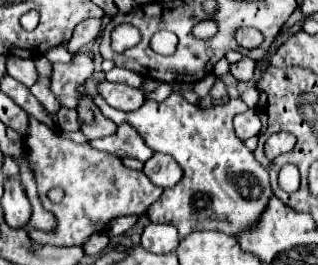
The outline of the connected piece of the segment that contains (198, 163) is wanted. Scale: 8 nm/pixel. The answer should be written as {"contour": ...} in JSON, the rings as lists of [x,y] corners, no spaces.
{"contour":[[[171,94],[163,102],[145,100],[145,104],[133,112],[121,112],[121,110],[111,108],[103,100],[103,96],[95,96],[95,104],[115,124],[127,122],[129,126],[133,126],[151,150],[171,154],[185,172],[179,184],[175,184],[173,188],[167,188],[161,194],[161,198],[147,208],[145,214],[149,216],[151,222],[173,224],[179,230],[181,238],[185,238],[189,232],[195,232],[195,230],[219,230],[219,232],[225,232],[231,236],[239,236],[243,232],[253,230],[259,224],[261,214],[269,206],[273,190],[271,190],[267,170],[263,170],[263,166],[255,160],[253,152],[235,136],[233,118],[248,110],[241,98],[231,98],[229,102],[219,102],[219,104],[211,104],[211,106],[193,106],[181,94]]]}

